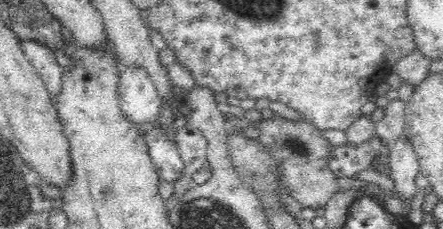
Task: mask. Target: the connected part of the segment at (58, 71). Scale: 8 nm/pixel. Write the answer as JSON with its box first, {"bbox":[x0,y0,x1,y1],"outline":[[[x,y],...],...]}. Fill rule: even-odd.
{"bbox":[21,40,62,106],"outline":[[[21,40],[21,48],[27,57],[27,60],[36,70],[41,81],[47,86],[50,93],[51,103],[56,106],[57,94],[61,90],[62,67],[59,66],[53,51],[45,45],[33,40]]]}

